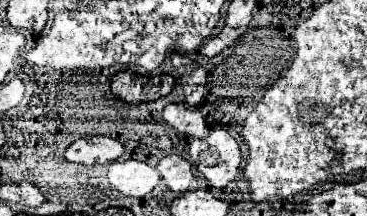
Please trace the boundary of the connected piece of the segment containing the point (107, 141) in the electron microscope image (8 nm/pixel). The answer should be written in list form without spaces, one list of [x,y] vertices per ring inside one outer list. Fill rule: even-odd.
[[[82,137],[76,139],[64,153],[64,157],[70,163],[82,163],[82,165],[96,165],[96,163],[108,163],[118,157],[122,157],[124,147],[120,141],[112,137]]]

